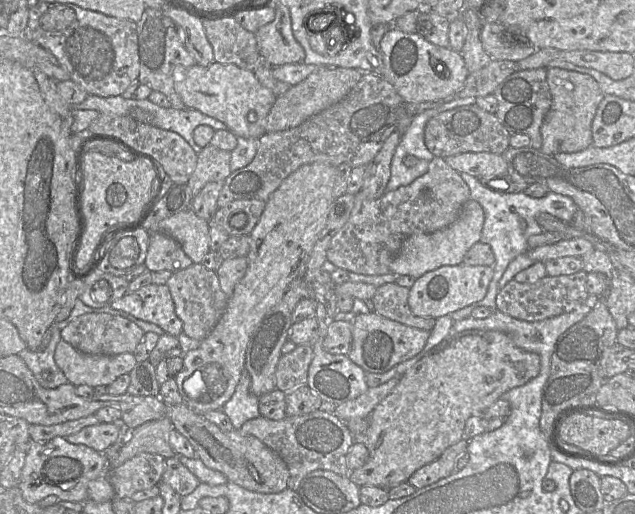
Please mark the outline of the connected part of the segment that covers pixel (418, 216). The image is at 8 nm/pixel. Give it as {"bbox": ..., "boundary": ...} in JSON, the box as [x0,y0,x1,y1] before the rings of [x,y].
{"bbox":[327,157,471,275],"boundary":[[[434,157],[426,174],[407,186],[385,192],[380,198],[370,200],[361,190],[355,195],[354,206],[348,221],[332,237],[327,249],[327,259],[336,267],[362,275],[384,275],[391,272],[390,264],[399,254],[403,243],[412,235],[434,233],[452,225],[464,204],[471,199],[470,189],[459,172],[451,168],[444,158]]]}

